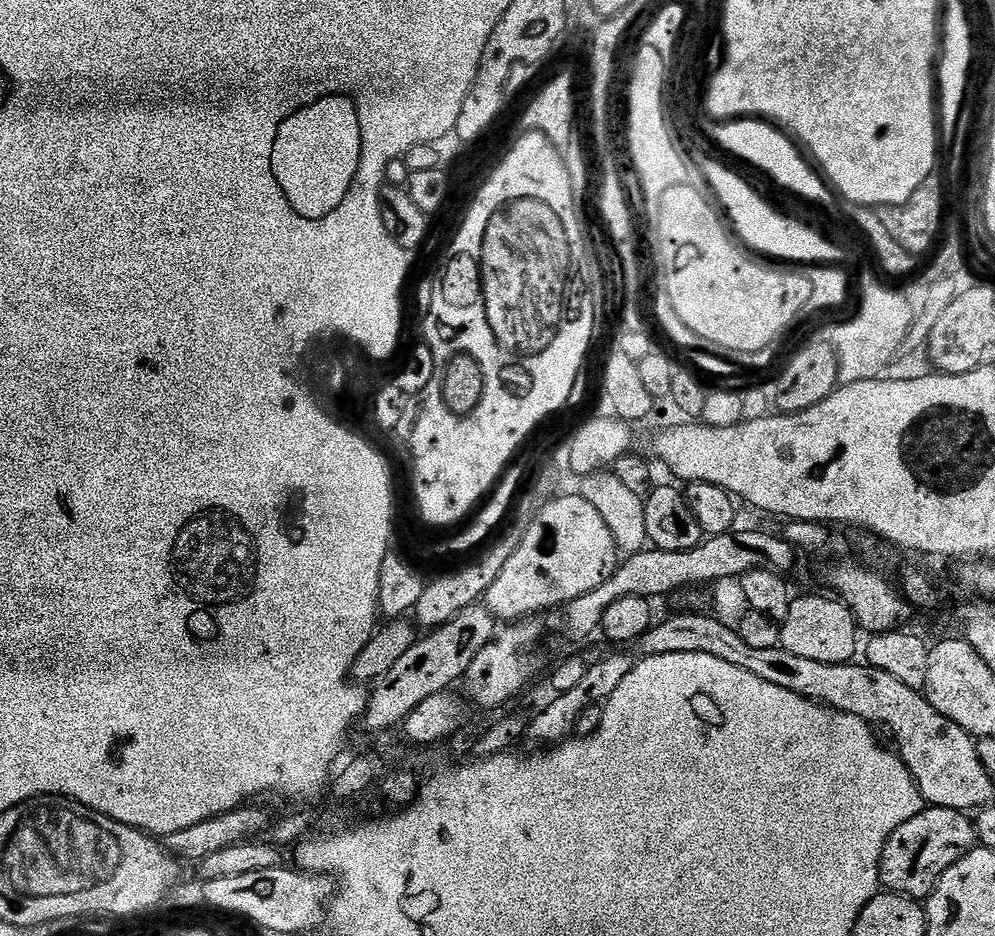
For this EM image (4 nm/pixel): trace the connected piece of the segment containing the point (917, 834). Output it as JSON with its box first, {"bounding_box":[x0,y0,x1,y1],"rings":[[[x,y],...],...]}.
{"bounding_box":[880,807,977,902],"rings":[[[925,807],[924,811],[910,818],[910,822],[902,822],[902,826],[898,826],[894,834],[890,834],[880,855],[880,883],[887,891],[898,896],[910,896],[917,902],[923,901],[932,895],[940,876],[950,870],[954,862],[958,862],[967,852],[977,847],[977,844],[975,823],[965,813],[956,808]]]}

